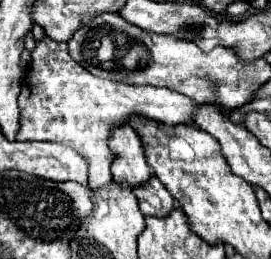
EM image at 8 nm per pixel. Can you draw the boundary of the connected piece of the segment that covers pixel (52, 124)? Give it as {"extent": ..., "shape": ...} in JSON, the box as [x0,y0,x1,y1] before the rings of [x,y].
{"extent":[16,37,198,189],"shape":[[[50,37],[38,41],[30,55],[32,63],[24,73],[22,91],[18,95],[20,129],[16,141],[56,141],[76,149],[76,153],[88,161],[90,189],[98,189],[112,181],[112,153],[108,149],[112,127],[126,123],[132,113],[156,119],[166,125],[188,125],[192,123],[192,115],[198,109],[192,99],[170,89],[126,85],[94,77],[68,55],[66,43],[56,43]]]}

